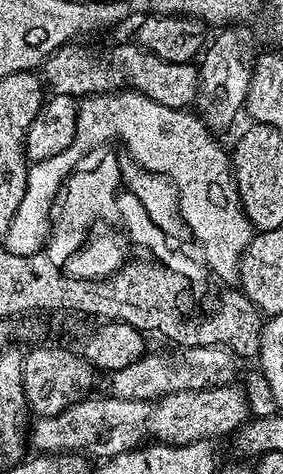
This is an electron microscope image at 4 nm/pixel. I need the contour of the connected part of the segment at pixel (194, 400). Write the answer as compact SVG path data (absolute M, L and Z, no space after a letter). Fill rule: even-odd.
M232 382L228 385L219 385L215 388L203 388L201 391L187 390L179 391L175 393L167 393L164 396L156 397L153 400L137 400L137 399L119 399L112 396L105 396L105 398L97 398L97 396L90 396L84 400L79 400L77 403L74 403L73 406L67 407L61 412L61 414L53 416L40 416L38 417L31 426L29 432L29 444L36 453L42 454L44 452L78 452L80 454L86 454L88 457L94 458L94 456L103 456L99 458L119 458L124 454L130 453L131 449L138 448L144 442L155 441L162 442L165 444L193 444L196 442L206 441L208 438L215 438L211 436L219 436L221 434L234 433L238 428L242 427L251 416L251 407L249 405L248 393L246 389L242 389L237 386L238 383Z

